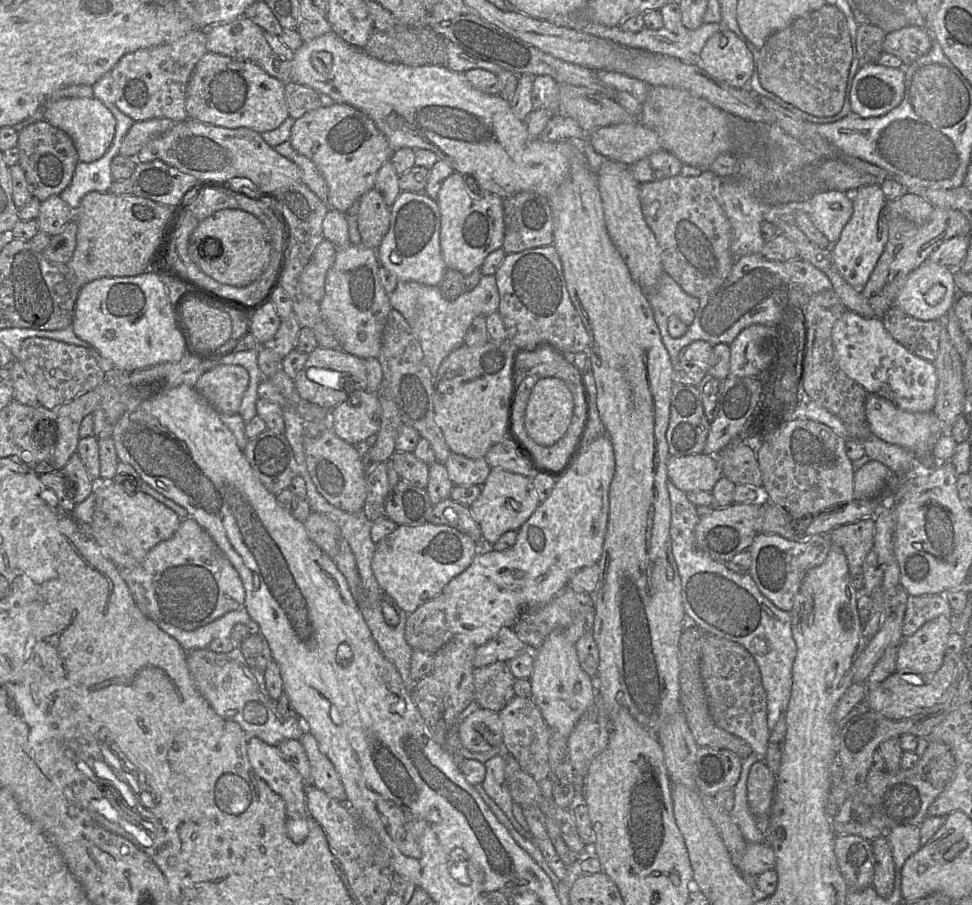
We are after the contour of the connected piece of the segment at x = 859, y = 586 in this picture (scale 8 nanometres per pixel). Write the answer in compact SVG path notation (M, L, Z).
M875 516L839 526L828 535L832 544L840 547L846 556L851 585L856 591L862 591L864 587L863 563L873 550Z

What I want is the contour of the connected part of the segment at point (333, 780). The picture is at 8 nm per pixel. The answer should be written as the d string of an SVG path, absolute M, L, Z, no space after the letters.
M306 731L299 741L305 750L310 765L309 784L339 803L347 804L347 797L340 777L329 758L320 751L314 736Z

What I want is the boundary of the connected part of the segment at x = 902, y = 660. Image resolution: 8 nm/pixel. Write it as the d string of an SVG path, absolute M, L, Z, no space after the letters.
M939 616L921 626L912 636L904 638L898 650L896 669L898 672L915 673L922 680L924 674L935 674L942 666L946 655L948 636L952 632L951 619Z

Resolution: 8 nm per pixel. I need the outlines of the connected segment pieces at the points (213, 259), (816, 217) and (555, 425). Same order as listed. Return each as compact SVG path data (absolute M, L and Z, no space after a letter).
M223 209L199 221L188 239L188 254L192 262L216 282L245 287L258 279L270 262L269 233L250 213Z
M839 190L816 193L807 201L806 211L816 228L835 244L853 214L851 194Z
M554 377L540 378L534 385L525 411L528 436L541 446L552 446L566 433L572 420L574 400L567 384Z

